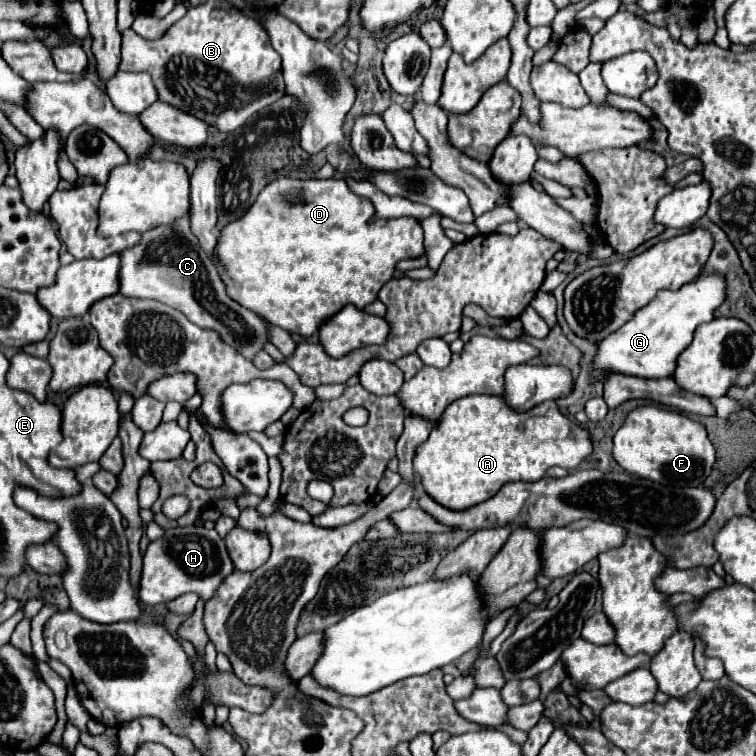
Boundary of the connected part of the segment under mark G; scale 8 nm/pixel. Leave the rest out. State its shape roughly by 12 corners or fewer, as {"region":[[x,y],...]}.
{"region":[[701,274],[599,342],[595,370],[667,378],[727,298]]}

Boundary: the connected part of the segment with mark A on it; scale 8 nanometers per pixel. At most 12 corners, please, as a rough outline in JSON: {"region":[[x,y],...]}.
{"region":[[553,400],[445,408],[417,448],[423,490],[465,510],[573,470],[589,432]]}

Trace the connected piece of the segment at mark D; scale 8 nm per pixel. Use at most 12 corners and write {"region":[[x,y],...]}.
{"region":[[277,178],[229,222],[227,296],[313,336],[365,308],[415,218],[345,180]]}

